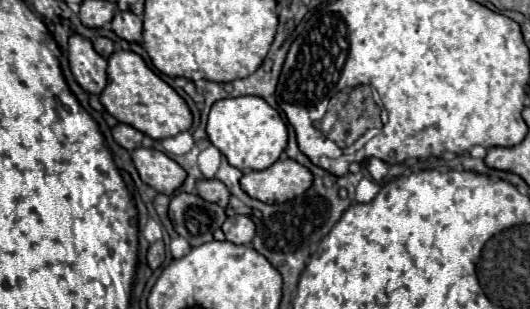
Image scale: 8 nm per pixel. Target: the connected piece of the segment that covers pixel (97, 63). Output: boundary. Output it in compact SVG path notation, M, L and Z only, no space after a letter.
M79 34L69 38L69 66L83 90L93 94L103 92L107 84L107 60L93 50L93 44L87 38Z

